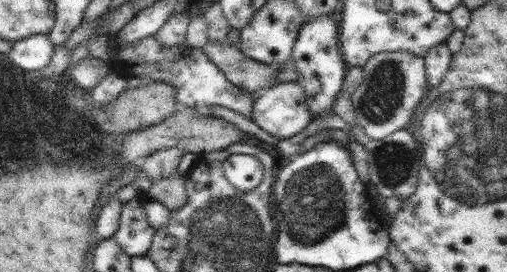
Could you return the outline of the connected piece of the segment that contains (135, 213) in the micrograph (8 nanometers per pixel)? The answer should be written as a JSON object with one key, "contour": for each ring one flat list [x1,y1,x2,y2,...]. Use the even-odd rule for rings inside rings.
{"contour":[[133,198,122,205,119,230,113,235,113,238,129,255,141,256,146,255,150,250,155,231,154,227,147,221,147,214,144,212,141,200]]}

